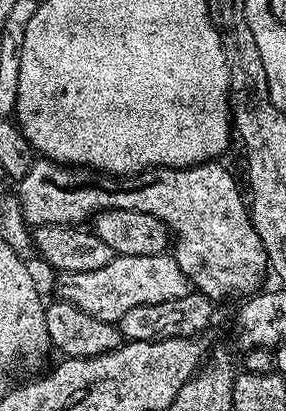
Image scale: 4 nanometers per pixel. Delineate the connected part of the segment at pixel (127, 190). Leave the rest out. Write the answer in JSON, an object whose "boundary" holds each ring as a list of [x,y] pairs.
{"boundary":[[[37,158],[31,164],[29,174],[25,174],[17,181],[17,195],[19,198],[19,209],[23,212],[23,217],[26,218],[28,225],[38,226],[41,224],[74,224],[82,225],[84,222],[90,221],[98,212],[104,212],[110,208],[117,210],[141,210],[145,214],[153,214],[153,218],[157,218],[168,228],[172,233],[179,235],[179,241],[174,241],[173,252],[177,257],[181,270],[185,274],[188,285],[194,291],[207,296],[212,302],[219,302],[226,296],[239,296],[238,298],[246,298],[258,291],[263,280],[263,275],[268,275],[269,265],[267,255],[265,254],[265,246],[261,242],[261,238],[257,238],[257,230],[251,221],[251,214],[248,205],[245,203],[245,196],[239,193],[239,184],[235,181],[235,176],[226,168],[225,165],[219,164],[223,162],[208,162],[205,164],[194,164],[188,168],[149,168],[145,172],[137,172],[126,178],[109,178],[108,173],[97,172],[89,168],[80,168],[78,166],[68,166],[58,160],[49,160],[46,158]]]}

